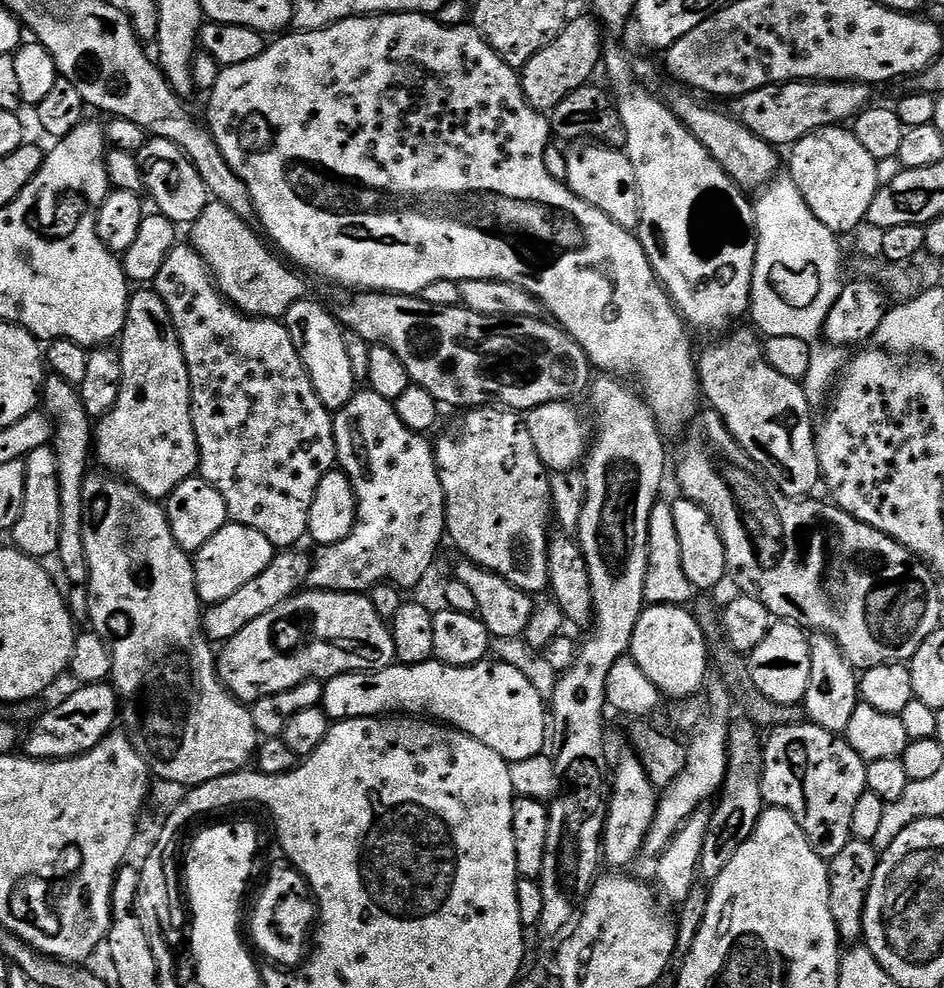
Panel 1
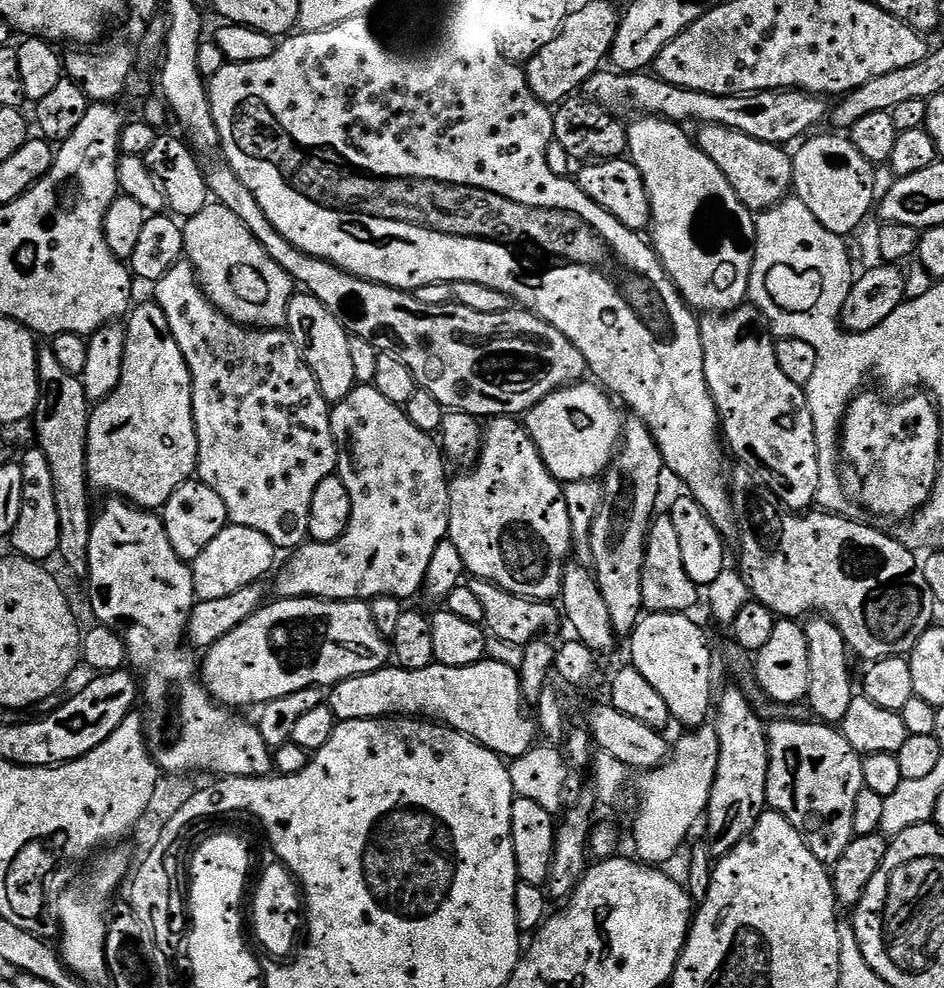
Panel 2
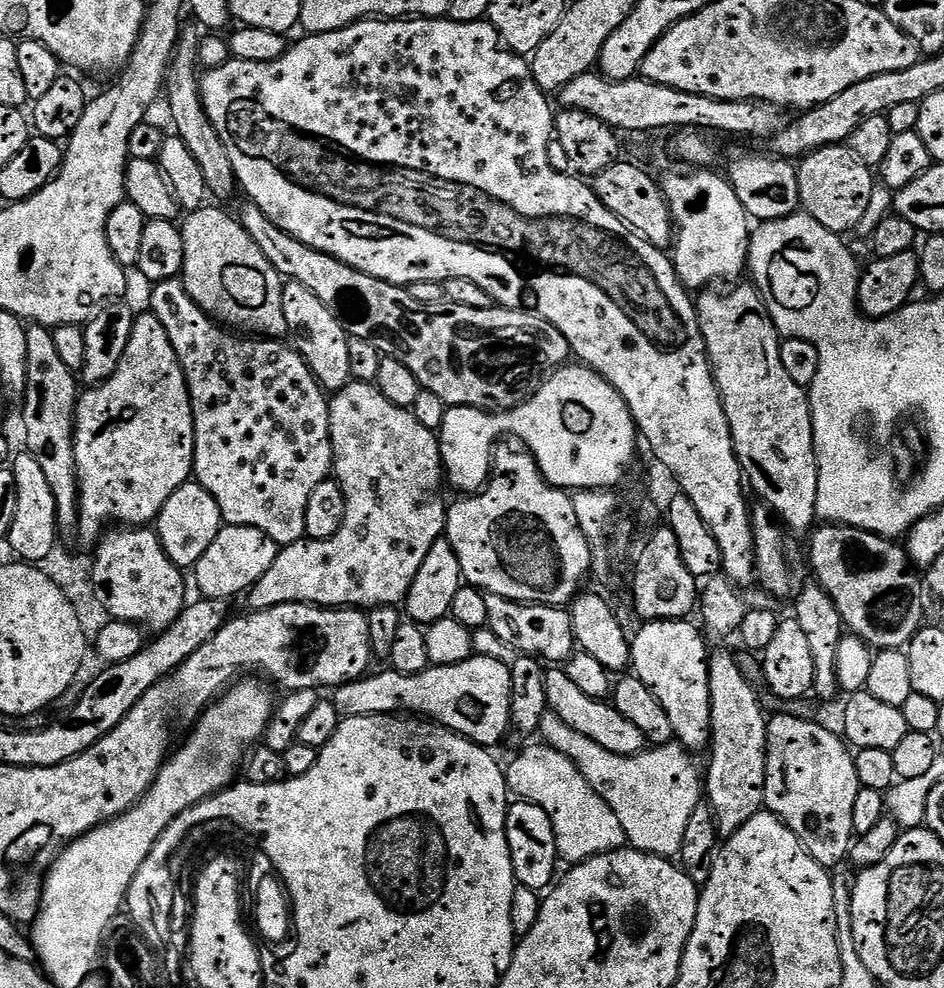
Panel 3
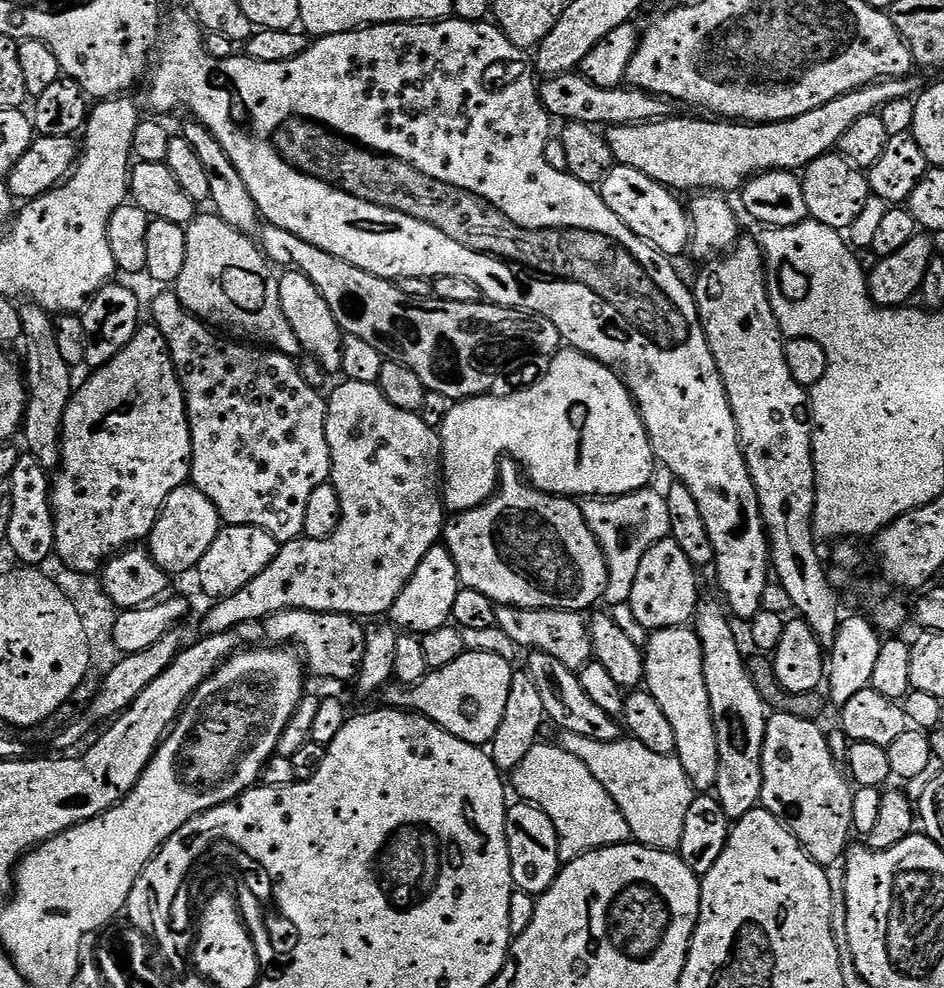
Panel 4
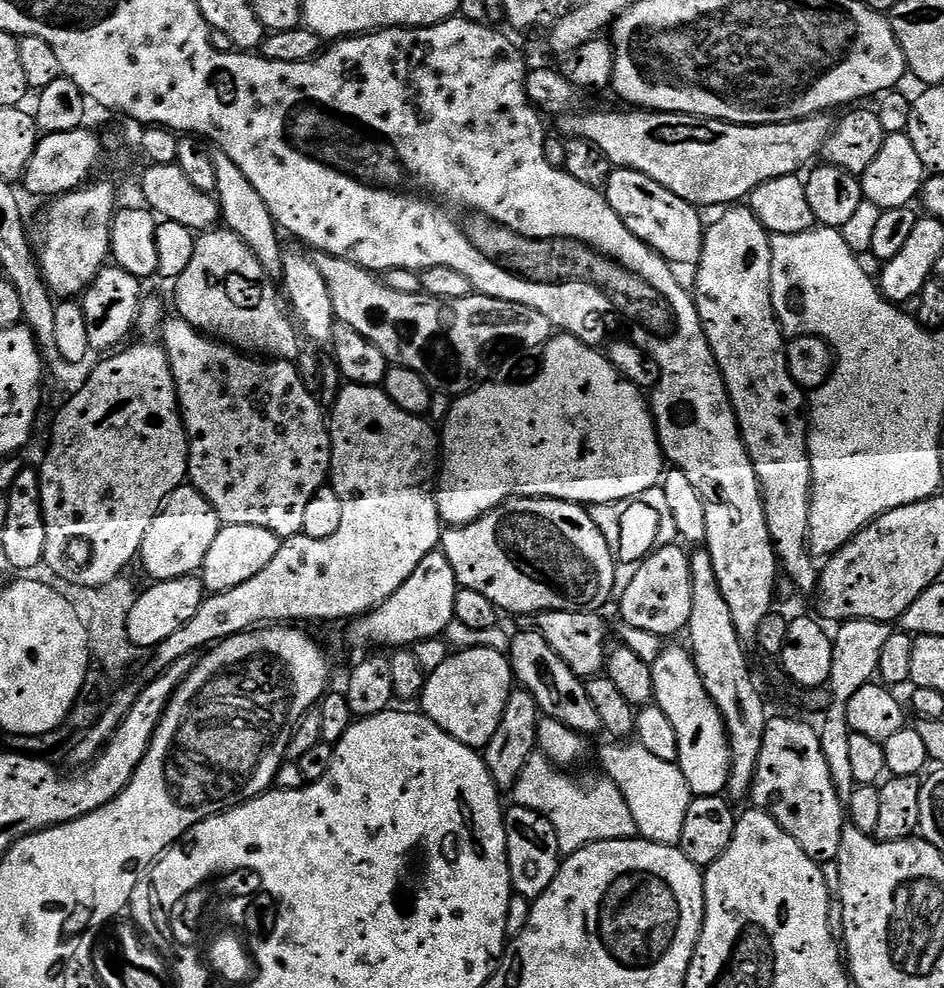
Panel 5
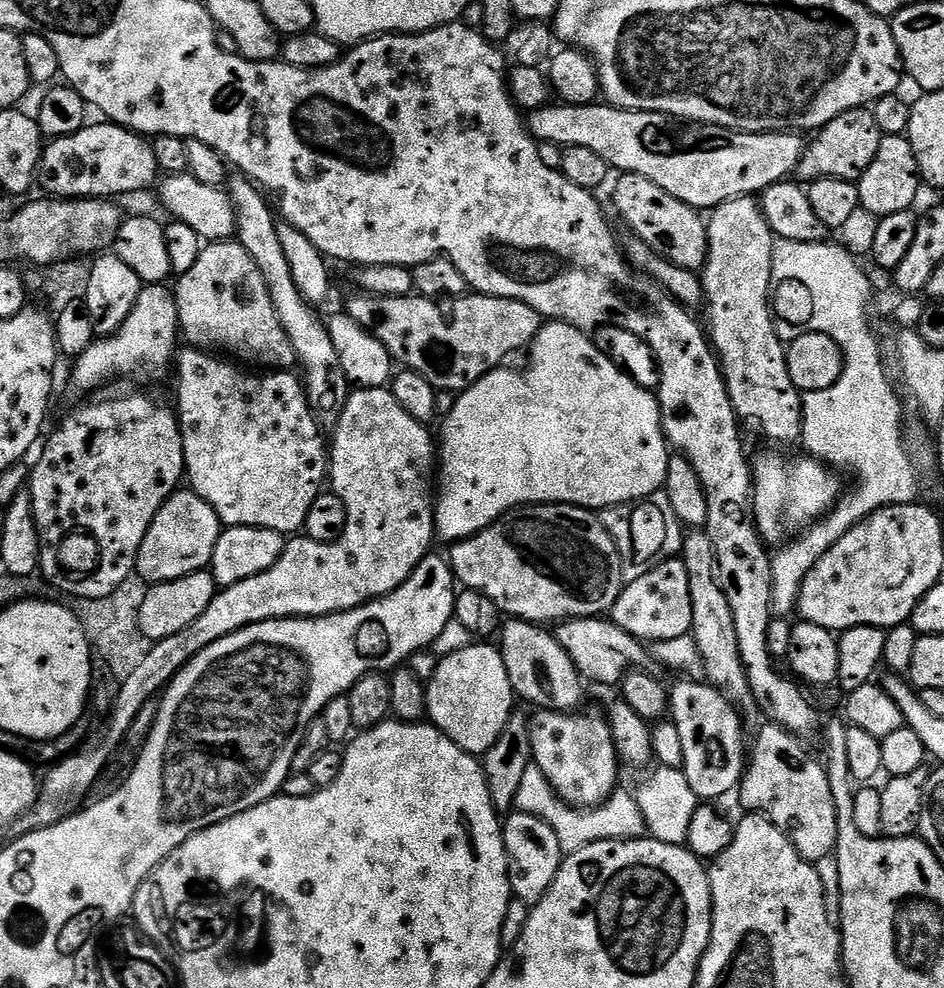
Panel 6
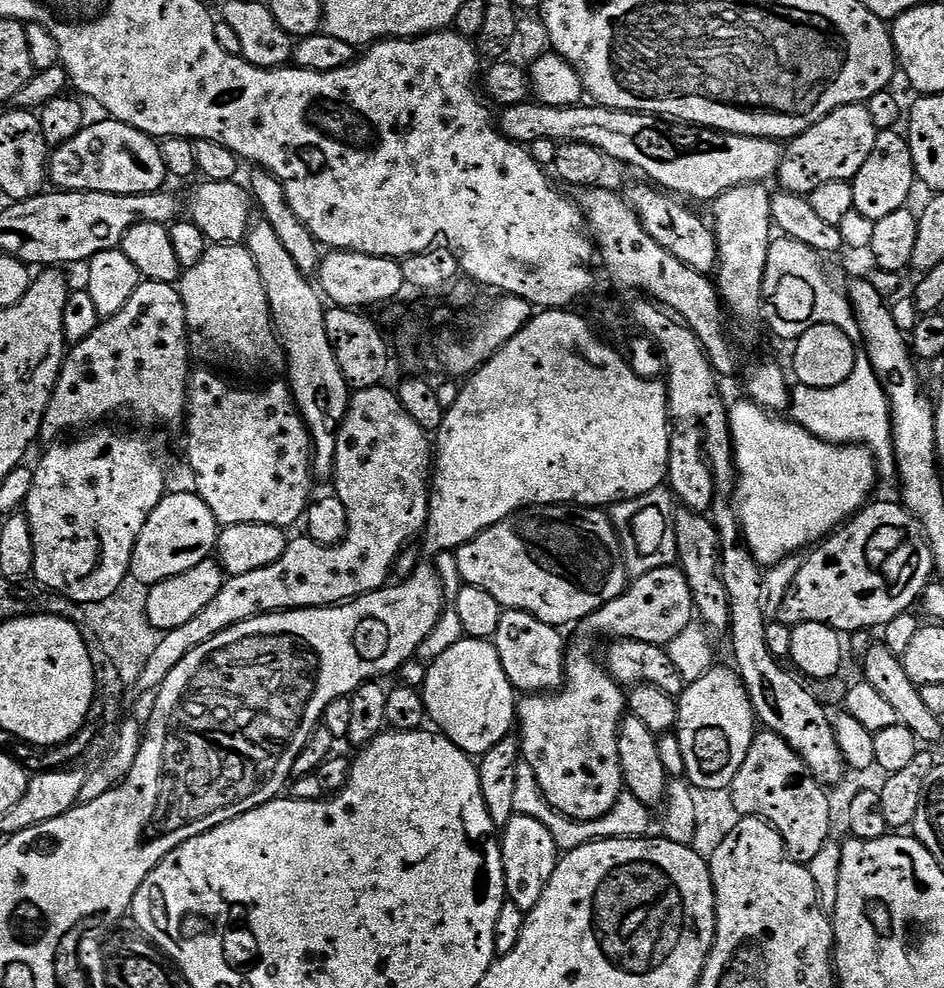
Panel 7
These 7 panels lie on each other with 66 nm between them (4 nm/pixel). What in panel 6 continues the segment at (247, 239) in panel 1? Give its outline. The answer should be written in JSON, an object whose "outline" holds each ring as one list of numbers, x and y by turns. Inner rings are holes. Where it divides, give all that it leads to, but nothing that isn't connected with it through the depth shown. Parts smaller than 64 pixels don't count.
{"outline":[[212,242,201,247,198,262,194,262,192,269,186,270,177,280,180,281,174,284,174,295,180,332,183,339,184,336,188,339,185,341,198,348,227,354,240,362,249,360,252,364,261,364,264,370,292,370,297,367,296,351,274,310,266,278,262,278,262,270,258,270,254,258,250,258,239,242]]}

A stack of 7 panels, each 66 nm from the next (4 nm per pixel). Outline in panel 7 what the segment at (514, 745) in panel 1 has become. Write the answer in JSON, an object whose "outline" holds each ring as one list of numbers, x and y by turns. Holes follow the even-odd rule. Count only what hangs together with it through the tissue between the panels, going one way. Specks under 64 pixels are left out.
{"outline":[[459,640,446,654,428,664,428,677,422,689,424,705,428,708,428,720,443,735,448,737,454,746,458,746,466,755,479,758,486,755,502,738,513,731,518,720,518,693,513,688,510,678,506,678,506,670,502,670,502,662,498,658,498,650,492,640]]}

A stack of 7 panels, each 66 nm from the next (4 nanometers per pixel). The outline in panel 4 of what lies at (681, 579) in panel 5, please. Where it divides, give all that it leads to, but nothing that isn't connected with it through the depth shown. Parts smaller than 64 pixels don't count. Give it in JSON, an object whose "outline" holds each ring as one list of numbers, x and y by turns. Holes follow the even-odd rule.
{"outline":[[674,539,659,540,642,558,638,566,638,574,634,574,632,589,628,595,627,611,632,611,632,616,647,630,659,630,661,628,683,628,693,623,698,605,701,603,700,588,696,585,697,569,686,558,686,553,682,551,682,546]]}

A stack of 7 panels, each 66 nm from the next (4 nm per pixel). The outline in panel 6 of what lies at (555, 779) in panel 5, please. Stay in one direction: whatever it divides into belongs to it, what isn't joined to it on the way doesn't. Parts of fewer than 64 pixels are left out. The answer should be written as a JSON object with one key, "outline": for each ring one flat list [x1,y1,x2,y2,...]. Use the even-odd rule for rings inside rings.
{"outline":[[535,766,526,770,522,782,518,786,518,798,515,811,534,814,534,818,542,818,554,834,558,834,558,846,561,853,577,852,594,842,603,840,635,840,645,835,646,829,642,810,637,797,630,791,617,790,604,804,596,808,574,808,567,804,546,782,546,774]]}

